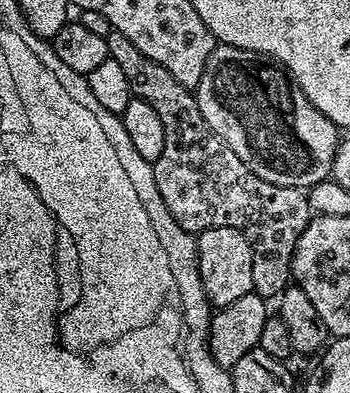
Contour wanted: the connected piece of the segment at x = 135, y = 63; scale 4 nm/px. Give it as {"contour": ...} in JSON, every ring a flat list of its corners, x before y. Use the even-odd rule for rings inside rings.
{"contour":[[110,31,106,35,106,45,110,51,109,59,115,60,120,65,123,74,128,77,128,86,134,92,137,99,148,102,152,110,164,126,164,154,153,161,154,177,156,178,156,190,160,190,160,198,164,198,164,206,176,218,176,222,191,234,197,234,215,228,216,226,228,226,232,230,240,230,244,238,252,246,252,286,254,291,263,298,277,298,291,283,290,267,296,250,296,242,300,234,310,224,312,213,310,210,310,197,301,188,292,186,276,186,272,182,264,182,236,154,210,129,208,122,200,114,197,95,191,89,186,88,160,62,152,62,124,34]]}

